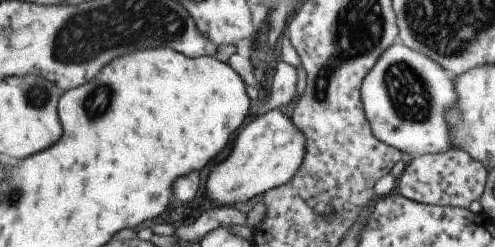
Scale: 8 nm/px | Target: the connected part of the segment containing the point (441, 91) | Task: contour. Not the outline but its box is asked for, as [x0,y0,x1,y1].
[359,40,457,158]

